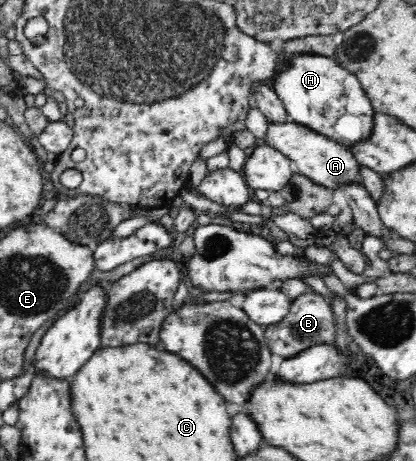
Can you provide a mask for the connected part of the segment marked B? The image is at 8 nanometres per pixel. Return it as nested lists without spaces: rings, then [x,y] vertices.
[[[316,292],[304,293],[296,301],[291,303],[288,315],[278,323],[265,326],[268,346],[274,355],[280,355],[284,359],[298,356],[300,352],[318,347],[318,345],[329,348],[334,347],[336,342],[336,321],[332,305],[327,297]]]

